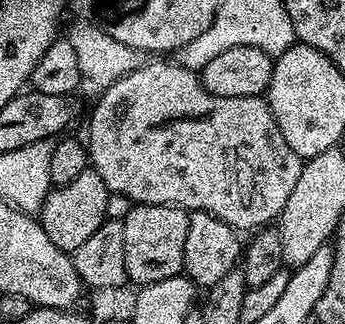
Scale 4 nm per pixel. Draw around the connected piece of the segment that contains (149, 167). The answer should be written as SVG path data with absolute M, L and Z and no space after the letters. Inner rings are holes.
M151 61L144 62L143 66L139 67L133 73L129 73L125 77L121 77L113 85L109 85L102 92L103 95L95 103L95 108L91 111L91 120L87 123L87 135L85 134L85 142L87 144L87 154L89 156L90 166L97 173L101 173L101 181L105 181L107 190L112 195L124 195L129 197L132 204L138 205L140 203L148 203L149 205L165 205L166 203L170 207L182 207L184 211L190 213L193 211L204 211L209 213L213 217L217 217L221 221L225 221L229 226L235 228L240 233L251 233L256 229L266 228L268 225L274 224L278 220L279 215L285 209L285 201L289 201L289 193L293 193L293 185L297 185L297 177L301 177L301 169L303 168L304 160L300 159L297 153L293 153L293 149L289 149L289 145L285 145L285 137L281 137L281 129L277 125L277 121L273 117L273 113L269 109L266 98L254 95L253 97L217 97L216 95L210 95L203 87L203 80L196 72L189 70L188 67L180 65L178 62L172 61L172 63L151 63Z

